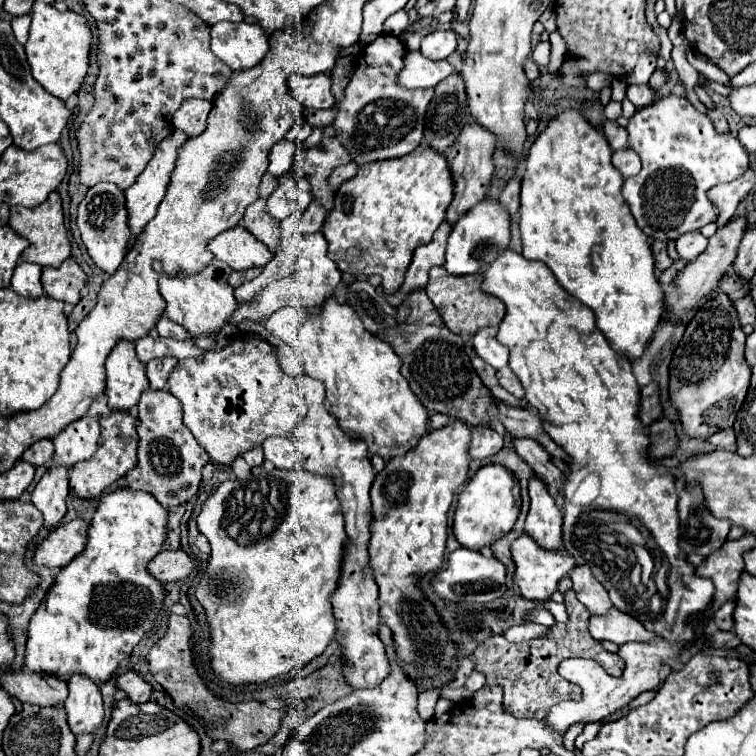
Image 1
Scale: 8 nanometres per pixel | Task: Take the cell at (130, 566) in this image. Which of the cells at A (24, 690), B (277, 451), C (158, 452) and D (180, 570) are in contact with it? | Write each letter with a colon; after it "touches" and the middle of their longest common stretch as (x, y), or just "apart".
A: touches (46, 674)
B: apart
C: touches (151, 495)
D: touches (151, 572)

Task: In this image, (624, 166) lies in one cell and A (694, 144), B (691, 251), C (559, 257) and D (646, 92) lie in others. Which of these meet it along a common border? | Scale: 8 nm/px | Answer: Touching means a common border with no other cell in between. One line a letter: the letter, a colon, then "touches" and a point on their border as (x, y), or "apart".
A: touches (640, 162)
B: apart
C: touches (615, 168)
D: apart

